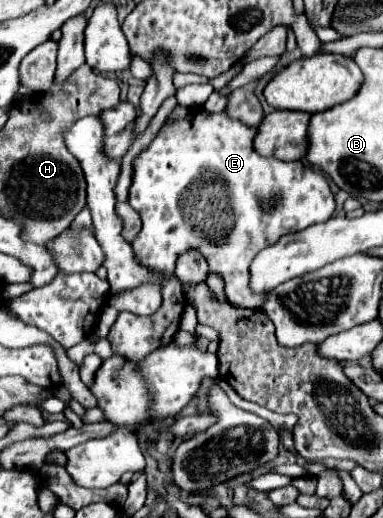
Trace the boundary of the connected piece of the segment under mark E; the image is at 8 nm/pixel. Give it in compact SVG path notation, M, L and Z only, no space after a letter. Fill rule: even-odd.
M201 109L193 111L185 117L175 121L173 125L161 127L159 135L153 143L135 159L133 163L133 185L129 189L129 205L141 215L141 231L131 243L135 247L135 261L139 261L147 271L151 271L157 279L149 281L147 285L139 285L139 289L127 289L127 293L119 293L119 297L109 297L107 305L103 307L93 335L97 339L107 337L111 325L115 323L121 311L137 313L137 315L151 315L161 307L161 281L169 281L174 275L175 259L179 253L187 249L199 249L209 269L217 271L225 279L225 291L229 301L235 307L249 307L259 309L265 303L263 295L255 295L249 289L249 263L251 259L263 249L279 241L281 235L297 233L309 225L327 221L335 209L333 195L329 191L327 179L313 171L311 165L303 161L279 161L273 157L261 157L253 151L251 141L255 137L255 127L247 127L237 119L227 117L225 113L203 113ZM257 199L273 199L277 201L271 213L263 213L259 209Z

